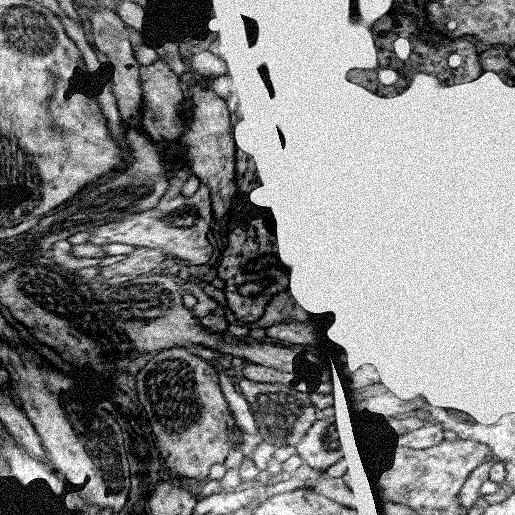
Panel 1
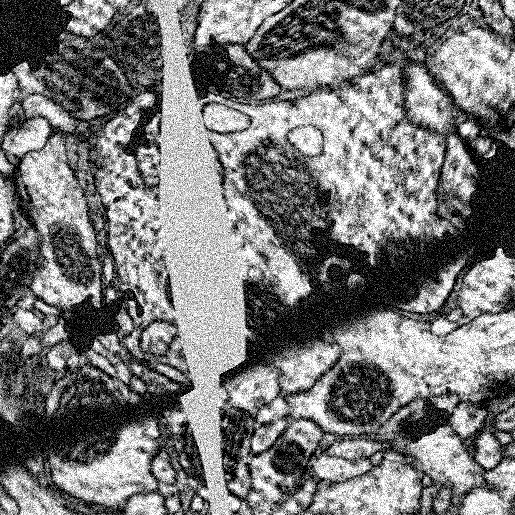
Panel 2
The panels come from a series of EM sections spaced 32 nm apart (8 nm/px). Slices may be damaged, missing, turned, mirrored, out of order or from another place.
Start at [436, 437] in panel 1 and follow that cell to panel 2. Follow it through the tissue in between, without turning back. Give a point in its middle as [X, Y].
[332, 469]

